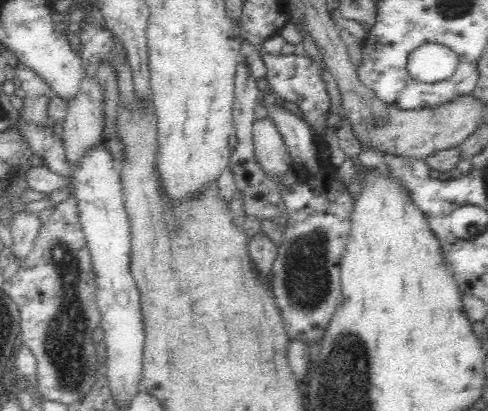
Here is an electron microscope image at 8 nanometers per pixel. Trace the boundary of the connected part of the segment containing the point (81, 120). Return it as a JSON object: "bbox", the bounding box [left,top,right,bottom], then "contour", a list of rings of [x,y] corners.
{"bbox":[63,72,105,169],"contour":[[[83,72],[78,82],[77,92],[66,102],[66,113],[63,115],[63,140],[67,159],[76,169],[76,160],[82,152],[101,141],[105,125],[104,104],[102,104],[102,88],[99,79]]]}

